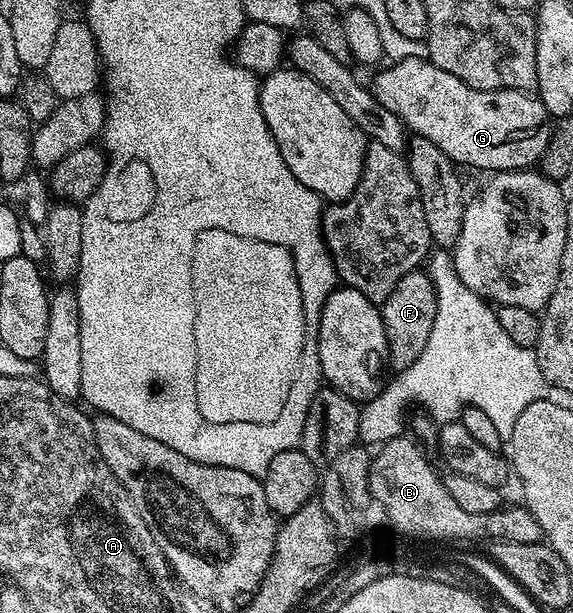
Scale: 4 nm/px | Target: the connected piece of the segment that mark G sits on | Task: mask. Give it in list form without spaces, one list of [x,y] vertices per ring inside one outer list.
[[[422,56],[386,66],[378,69],[375,84],[370,85],[377,102],[393,110],[408,133],[439,147],[454,165],[468,164],[486,174],[498,174],[531,170],[540,163],[550,144],[553,119],[537,95],[512,88],[473,90]]]

